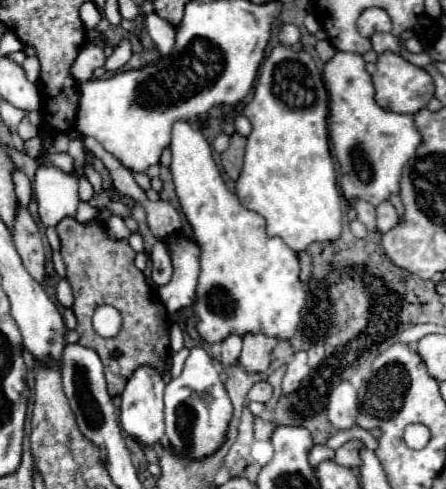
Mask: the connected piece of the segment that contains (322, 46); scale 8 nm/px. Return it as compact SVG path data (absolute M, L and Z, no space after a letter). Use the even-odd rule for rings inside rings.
M317 41L315 51L319 53L319 57L321 57L321 61L323 61L323 63L335 55L335 47L333 47L329 41Z

